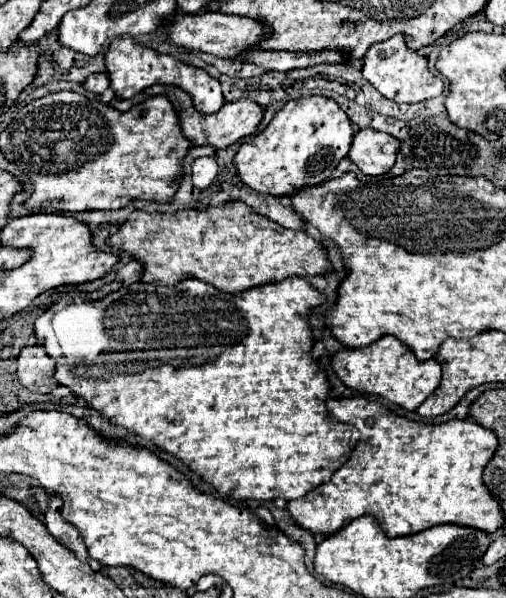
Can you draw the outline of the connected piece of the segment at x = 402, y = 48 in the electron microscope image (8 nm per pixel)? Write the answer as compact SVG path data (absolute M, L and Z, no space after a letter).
M394 35L382 43L374 43L364 55L364 77L386 97L396 103L420 103L442 95L442 79L428 69L428 59L406 47L404 35Z

